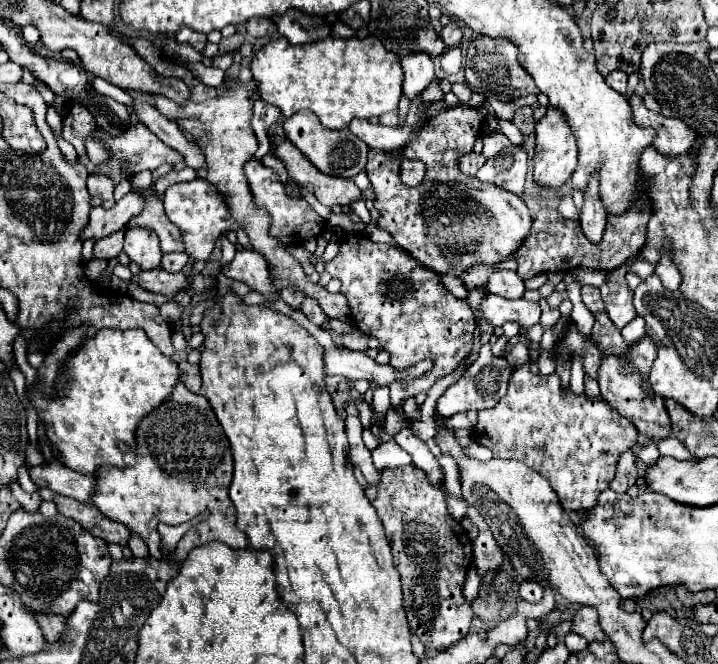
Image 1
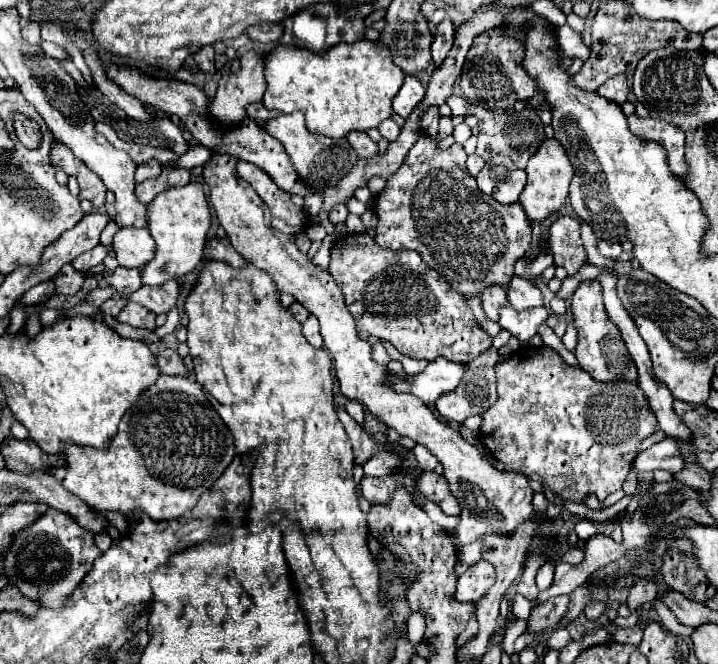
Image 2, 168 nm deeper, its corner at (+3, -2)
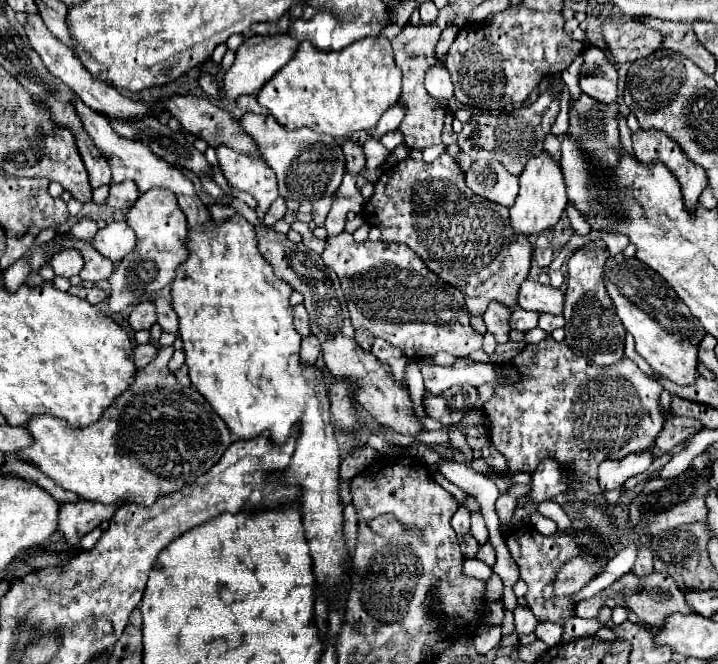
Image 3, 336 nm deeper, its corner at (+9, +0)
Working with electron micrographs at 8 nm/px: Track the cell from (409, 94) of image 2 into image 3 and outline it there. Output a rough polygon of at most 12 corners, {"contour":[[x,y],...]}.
{"contour":[[397,102],[381,116],[375,138],[399,128],[403,102]]}

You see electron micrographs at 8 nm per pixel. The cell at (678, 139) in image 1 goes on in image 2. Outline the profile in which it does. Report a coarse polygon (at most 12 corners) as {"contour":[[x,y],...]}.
{"contour":[[641,120],[629,128],[643,140],[667,150],[669,168],[679,178],[689,174],[683,156],[685,132],[665,120]]}

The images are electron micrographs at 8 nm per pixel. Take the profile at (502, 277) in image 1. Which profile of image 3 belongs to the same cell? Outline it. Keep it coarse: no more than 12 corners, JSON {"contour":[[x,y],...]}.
{"contour":[[525,280],[517,292],[523,310],[561,314],[563,294]]}

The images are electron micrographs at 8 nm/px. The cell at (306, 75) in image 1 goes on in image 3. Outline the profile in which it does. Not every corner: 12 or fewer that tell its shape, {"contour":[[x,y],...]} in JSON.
{"contour":[[383,36],[301,42],[257,94],[289,130],[373,132],[401,96]]}

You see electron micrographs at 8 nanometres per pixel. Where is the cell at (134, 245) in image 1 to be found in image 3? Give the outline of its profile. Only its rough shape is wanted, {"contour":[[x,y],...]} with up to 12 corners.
{"contour":[[125,222],[97,232],[93,248],[117,264],[135,248]]}

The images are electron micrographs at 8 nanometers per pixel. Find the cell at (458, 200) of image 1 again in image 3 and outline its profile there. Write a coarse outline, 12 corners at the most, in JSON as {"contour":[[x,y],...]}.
{"contour":[[449,154],[375,182],[363,218],[465,294],[515,306],[533,248]]}

